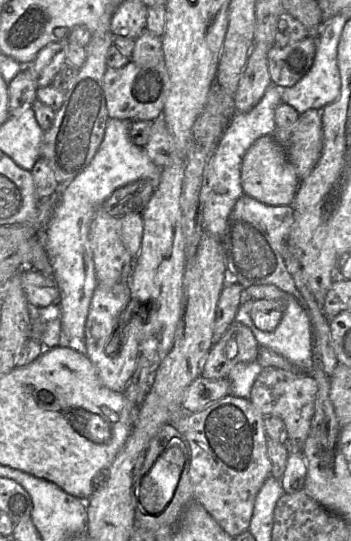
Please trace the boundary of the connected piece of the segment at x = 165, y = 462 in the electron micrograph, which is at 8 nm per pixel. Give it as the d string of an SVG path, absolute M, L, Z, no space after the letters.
M168 445L142 479L139 500L152 515L161 513L172 500L179 482L185 456L177 445Z

